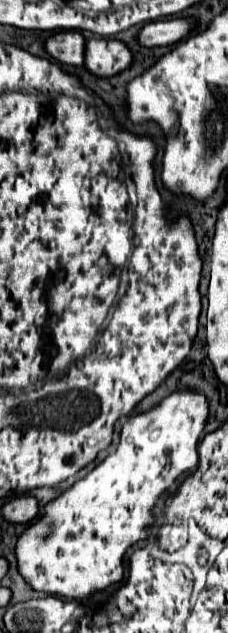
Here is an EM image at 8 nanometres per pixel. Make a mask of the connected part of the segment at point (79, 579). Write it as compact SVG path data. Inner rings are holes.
M184 390L174 392L164 398L156 408L146 414L136 414L128 418L120 432L120 444L116 452L106 456L86 478L78 480L70 490L60 494L50 502L38 522L34 522L18 538L16 558L20 574L28 580L34 590L44 590L46 594L56 594L62 598L88 598L96 590L104 590L112 582L120 582L124 576L122 558L128 546L148 538L148 526L152 524L152 506L158 496L166 492L174 480L198 466L198 440L206 426L208 400L200 392ZM132 506L148 506L150 514L138 514Z

